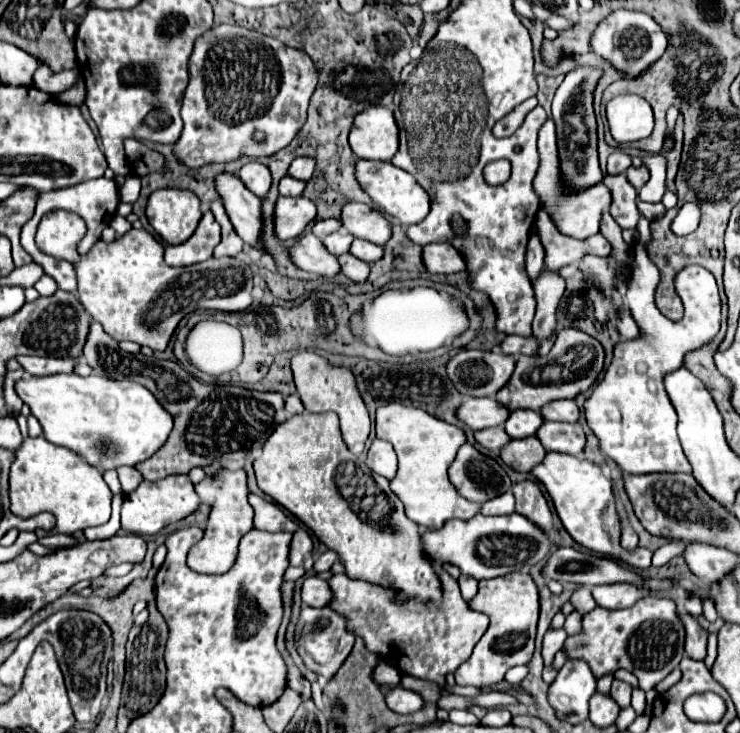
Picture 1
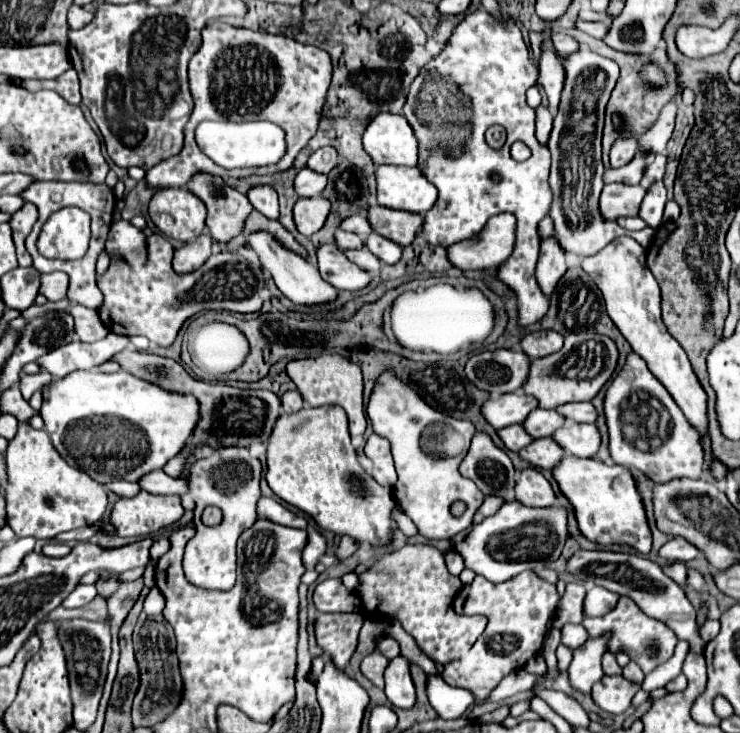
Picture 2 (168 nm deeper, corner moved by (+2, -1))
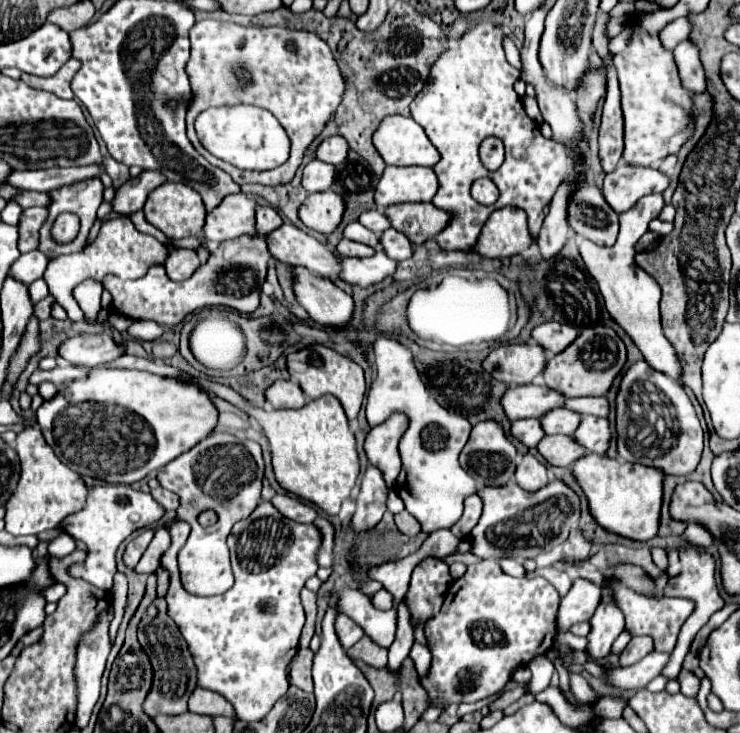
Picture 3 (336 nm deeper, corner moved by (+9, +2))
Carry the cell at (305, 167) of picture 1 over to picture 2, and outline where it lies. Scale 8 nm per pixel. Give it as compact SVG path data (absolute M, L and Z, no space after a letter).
M319 148L309 156L307 168L317 170L319 174L327 174L337 162L339 162L339 156L337 156L337 152L333 148Z

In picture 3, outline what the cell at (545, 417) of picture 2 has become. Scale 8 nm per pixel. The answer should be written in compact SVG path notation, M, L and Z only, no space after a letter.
M554 409L554 411L548 411L548 415L544 415L540 423L546 435L556 435L556 433L572 435L578 429L580 415L570 409Z

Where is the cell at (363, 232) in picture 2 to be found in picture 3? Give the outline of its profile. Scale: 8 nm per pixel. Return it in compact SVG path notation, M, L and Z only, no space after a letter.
M372 209L372 211L366 211L360 215L360 223L368 229L372 229L374 233L382 233L386 229L390 229L390 219L386 219L384 211L378 211L378 209Z

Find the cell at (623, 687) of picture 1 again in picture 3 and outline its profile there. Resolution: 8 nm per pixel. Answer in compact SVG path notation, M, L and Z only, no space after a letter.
M638 635L634 637L628 647L622 651L620 655L620 665L634 665L638 663L644 655L648 655L650 651L654 651L654 639L650 639L648 635Z

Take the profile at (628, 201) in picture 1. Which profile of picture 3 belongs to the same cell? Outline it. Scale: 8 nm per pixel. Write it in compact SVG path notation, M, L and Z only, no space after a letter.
M638 29L626 49L616 55L618 81L622 91L624 113L624 161L632 165L658 165L664 157L678 153L680 147L694 135L694 119L682 101L694 103L694 93L680 83L674 53L664 49L658 33Z

